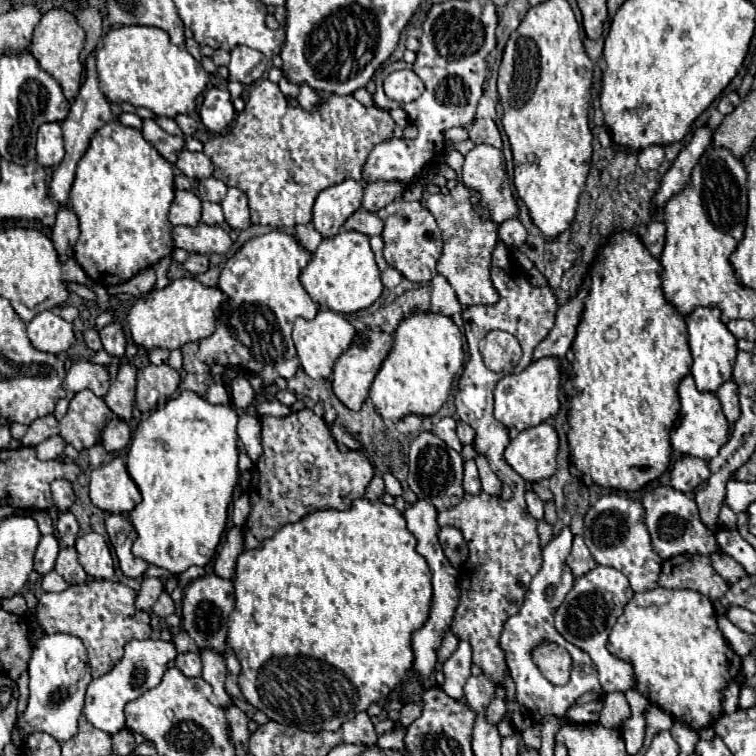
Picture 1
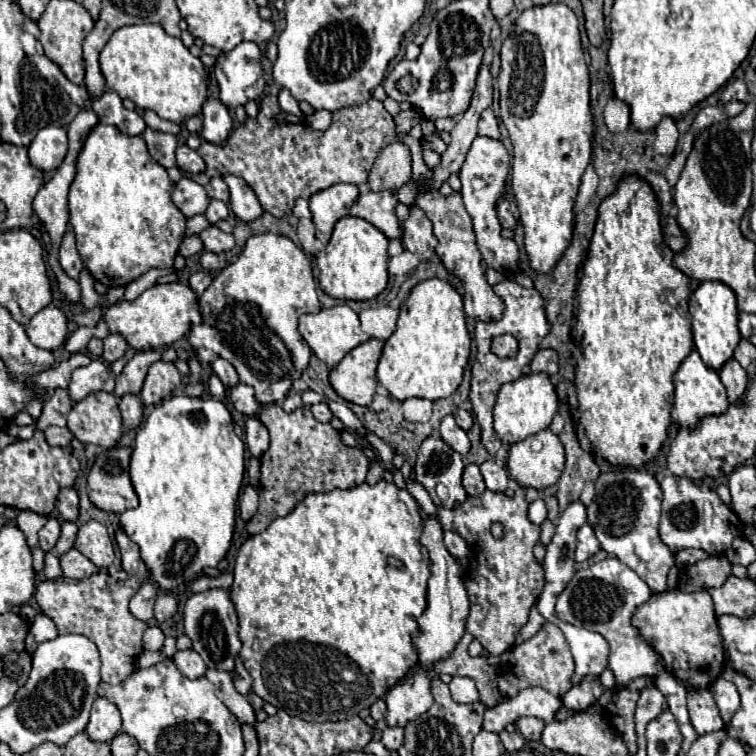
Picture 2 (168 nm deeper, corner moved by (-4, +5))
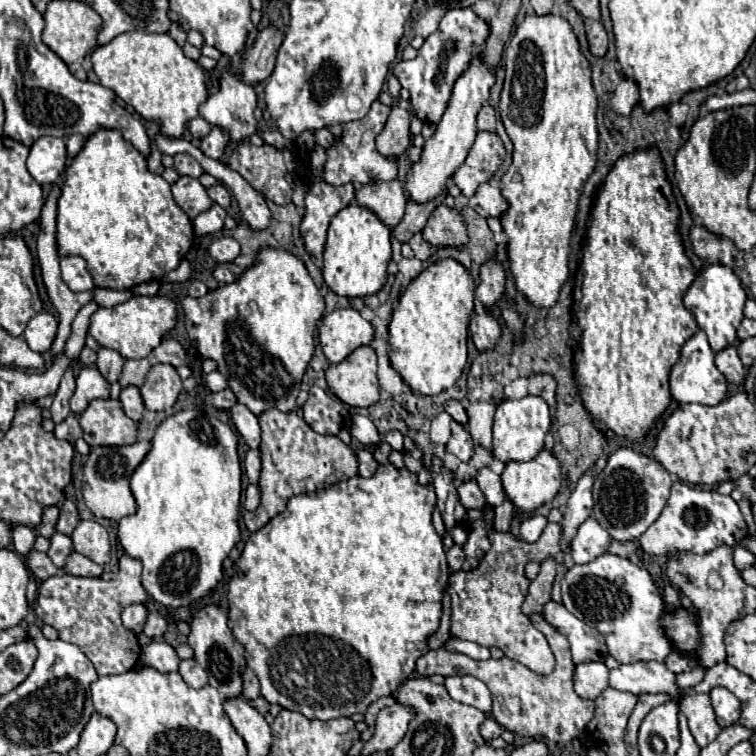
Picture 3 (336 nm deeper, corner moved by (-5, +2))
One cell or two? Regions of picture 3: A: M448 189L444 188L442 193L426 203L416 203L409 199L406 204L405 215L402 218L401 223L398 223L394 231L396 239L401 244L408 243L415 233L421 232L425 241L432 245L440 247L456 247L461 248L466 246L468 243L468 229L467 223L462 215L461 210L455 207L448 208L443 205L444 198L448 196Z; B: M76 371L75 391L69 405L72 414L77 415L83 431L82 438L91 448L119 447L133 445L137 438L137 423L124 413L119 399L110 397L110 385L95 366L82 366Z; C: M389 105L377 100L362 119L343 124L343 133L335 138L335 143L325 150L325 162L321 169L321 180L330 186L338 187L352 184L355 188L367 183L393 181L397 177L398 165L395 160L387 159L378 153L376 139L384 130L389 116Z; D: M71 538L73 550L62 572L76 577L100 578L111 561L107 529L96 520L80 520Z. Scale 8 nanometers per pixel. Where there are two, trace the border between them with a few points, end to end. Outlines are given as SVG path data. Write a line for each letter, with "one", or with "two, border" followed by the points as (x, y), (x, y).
A: two, border (442, 205), (439, 204), (429, 214), (421, 231)
B: two, border (108, 398), (94, 398), (77, 416)
C: one
D: two, border (73, 550), (87, 556), (104, 568)

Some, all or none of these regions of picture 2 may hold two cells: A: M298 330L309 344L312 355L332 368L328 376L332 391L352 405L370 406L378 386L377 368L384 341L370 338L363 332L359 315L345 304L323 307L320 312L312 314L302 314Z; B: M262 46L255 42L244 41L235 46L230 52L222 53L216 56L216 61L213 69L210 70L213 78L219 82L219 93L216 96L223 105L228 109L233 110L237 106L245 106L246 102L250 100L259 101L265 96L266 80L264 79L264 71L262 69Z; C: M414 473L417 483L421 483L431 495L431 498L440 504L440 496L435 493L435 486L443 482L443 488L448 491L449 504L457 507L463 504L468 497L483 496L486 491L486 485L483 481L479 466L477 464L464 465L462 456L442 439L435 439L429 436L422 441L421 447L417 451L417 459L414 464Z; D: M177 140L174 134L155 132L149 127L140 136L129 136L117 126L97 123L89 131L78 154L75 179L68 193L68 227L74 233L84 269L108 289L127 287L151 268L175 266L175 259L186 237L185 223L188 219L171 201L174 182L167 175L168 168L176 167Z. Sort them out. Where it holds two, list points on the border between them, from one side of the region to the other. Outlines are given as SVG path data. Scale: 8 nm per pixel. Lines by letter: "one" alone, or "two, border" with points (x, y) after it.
A: two, border (370, 339), (356, 345), (332, 369)
B: one
C: two, border (464, 465), (461, 474), (461, 485), (468, 496)
D: two, border (142, 135), (141, 137), (148, 153), (166, 169)

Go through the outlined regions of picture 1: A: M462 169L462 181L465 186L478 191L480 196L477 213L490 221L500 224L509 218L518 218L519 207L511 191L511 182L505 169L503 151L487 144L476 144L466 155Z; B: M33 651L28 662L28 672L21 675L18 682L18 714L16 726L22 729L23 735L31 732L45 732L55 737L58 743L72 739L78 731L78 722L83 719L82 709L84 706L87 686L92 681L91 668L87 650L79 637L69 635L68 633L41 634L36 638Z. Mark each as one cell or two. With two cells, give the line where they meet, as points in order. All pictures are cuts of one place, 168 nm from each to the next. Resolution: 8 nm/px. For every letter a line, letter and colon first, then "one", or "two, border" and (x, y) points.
A: one
B: two, border (28, 672), (28, 699), (23, 712), (19, 715)

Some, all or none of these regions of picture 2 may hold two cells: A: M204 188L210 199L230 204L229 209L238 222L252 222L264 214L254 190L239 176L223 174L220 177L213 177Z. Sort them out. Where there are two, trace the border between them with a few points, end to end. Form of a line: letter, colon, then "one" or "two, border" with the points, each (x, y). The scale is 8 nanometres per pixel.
A: two, border (219, 177), (228, 188), (228, 203)

